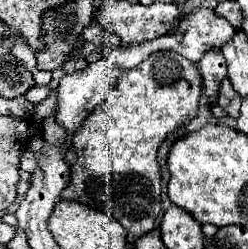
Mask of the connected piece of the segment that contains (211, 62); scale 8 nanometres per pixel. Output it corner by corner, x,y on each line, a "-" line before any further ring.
220,51
218,53
208,53
198,63
198,67
200,67
202,79
204,79
204,95
208,97
208,105
212,107
218,101
220,83
226,79
226,59

